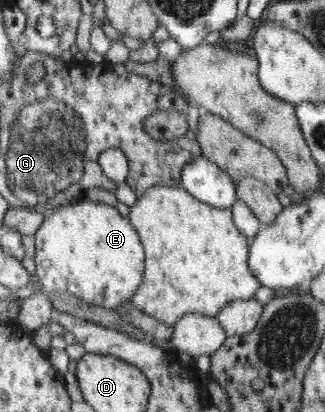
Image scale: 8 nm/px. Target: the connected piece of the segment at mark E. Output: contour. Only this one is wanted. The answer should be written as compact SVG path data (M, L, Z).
M89 197L57 207L36 235L37 276L44 290L68 292L89 304L116 310L134 298L146 273L146 249L129 218Z

